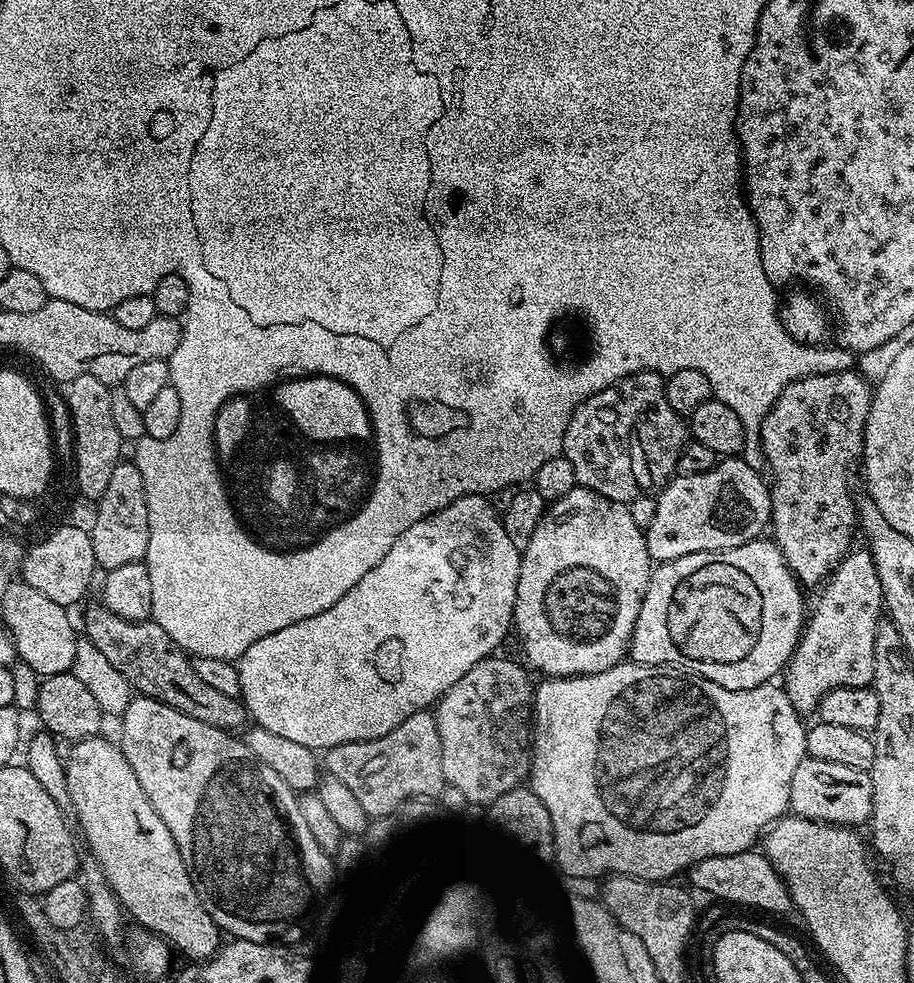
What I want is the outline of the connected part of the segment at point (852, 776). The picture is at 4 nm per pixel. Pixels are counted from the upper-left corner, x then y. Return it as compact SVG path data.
M805 758L800 761L798 770L794 770L794 778L790 778L788 806L791 815L801 820L810 820L821 826L859 829L859 824L867 825L872 819L874 794L871 775L850 770L850 766L838 766L838 762Z

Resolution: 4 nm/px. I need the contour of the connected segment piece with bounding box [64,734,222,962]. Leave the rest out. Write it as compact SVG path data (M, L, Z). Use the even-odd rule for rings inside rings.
M93 734L71 745L72 757L67 757L64 773L72 803L71 811L76 812L76 820L96 855L93 856L95 863L99 864L104 879L108 881L108 887L115 893L117 901L123 904L126 912L128 907L129 914L138 923L150 925L149 929L153 933L169 939L174 946L176 944L184 950L192 959L189 961L203 962L215 956L222 944L220 932L212 921L213 913L196 895L186 862L170 830L166 830L166 822L162 822L162 818L158 818L158 810L150 806L146 790L142 790L142 782L138 782L138 774L134 774L134 766L126 762L124 753L113 741L111 744L102 737L103 735Z

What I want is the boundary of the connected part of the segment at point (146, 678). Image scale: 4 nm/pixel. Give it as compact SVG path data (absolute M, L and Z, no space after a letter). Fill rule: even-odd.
M97 606L84 612L83 635L102 652L115 670L125 676L137 693L155 693L173 708L225 730L237 730L249 722L250 715L243 703L237 697L228 697L204 682L193 661L186 658L184 649L172 641L160 624L119 620L108 608Z

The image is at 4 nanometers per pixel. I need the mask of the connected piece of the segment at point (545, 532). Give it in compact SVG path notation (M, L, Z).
M571 488L562 498L551 501L547 505L544 517L538 522L538 526L530 534L530 542L522 549L518 556L516 569L516 605L512 611L514 632L520 635L524 643L524 652L528 655L527 663L544 672L548 678L567 678L570 676L593 676L595 672L605 672L606 669L621 663L629 655L634 626L638 622L640 607L644 601L644 595L648 589L648 583L652 577L654 561L648 553L645 529L639 526L631 516L628 504L620 504L617 500L611 500L592 492L589 488Z

